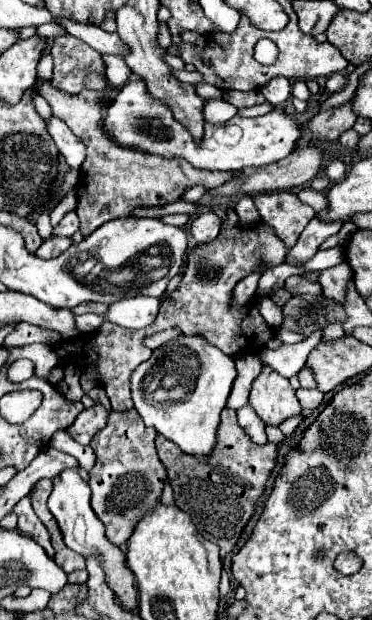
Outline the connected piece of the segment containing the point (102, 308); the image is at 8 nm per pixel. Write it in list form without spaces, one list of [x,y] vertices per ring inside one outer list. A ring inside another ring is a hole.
[[[81,303],[75,309],[71,309],[75,315],[83,315],[83,313],[95,313],[95,315],[107,315],[109,305],[107,303]]]

